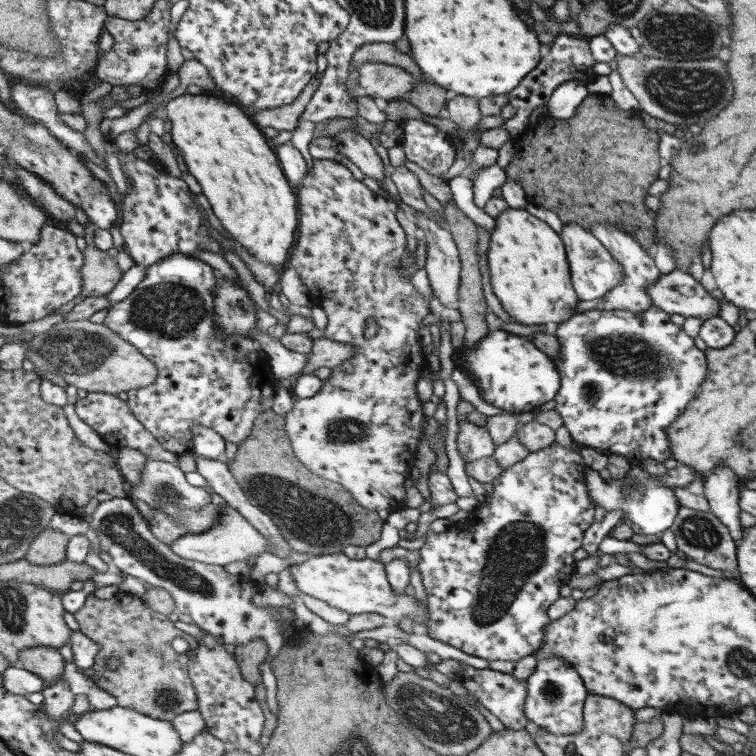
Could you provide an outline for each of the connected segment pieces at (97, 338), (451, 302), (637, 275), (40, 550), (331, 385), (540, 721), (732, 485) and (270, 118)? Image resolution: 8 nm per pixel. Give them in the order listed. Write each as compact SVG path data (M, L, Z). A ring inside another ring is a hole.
M89 318L80 321L65 320L56 324L50 331L36 333L31 339L27 360L30 360L37 367L35 371L39 372L41 376L43 372L57 372L65 378L65 385L71 384L87 393L127 393L131 390L153 385L160 373L157 364L153 360L149 360L134 344L123 340L123 336L113 332L105 323L95 324Z
M423 214L418 215L416 226L427 241L425 268L434 294L441 305L456 308L460 300L462 262L452 232Z
M591 224L590 232L607 248L607 252L614 257L619 264L619 270L623 277L611 291L606 292L603 301L597 304L595 310L627 310L627 312L643 312L651 307L651 299L646 294L646 287L657 280L661 272L655 266L651 258L631 234L624 228L615 228L615 224Z
M47 528L31 543L26 560L33 565L60 564L67 560L68 544L71 537L59 530Z
M315 160L309 173L303 178L301 186L299 187L299 228L295 246L291 250L291 256L288 259L287 268L297 268L297 272L301 275L303 283L309 288L310 294L317 304L325 310L329 322L324 330L324 336L337 339L341 343L351 343L355 345L357 354L349 360L345 360L343 364L335 366L328 379L325 379L325 384L321 388L319 394L315 394L313 398L298 398L293 406L293 410L287 415L287 432L291 433L291 442L295 449L295 454L315 473L319 473L326 480L335 481L351 492L352 496L364 507L370 510L380 511L386 510L388 512L399 511L406 509L405 498L407 498L407 490L405 490L405 480L409 479L409 472L415 466L415 454L417 454L417 446L421 442L423 436L423 400L418 395L418 380L421 377L421 370L429 366L425 353L423 353L423 346L420 343L420 328L421 322L425 320L425 316L429 313L427 300L417 292L413 286L413 280L410 276L402 276L402 267L400 264L401 256L407 250L407 234L401 228L397 216L393 209L389 208L389 201L383 196L376 194L368 188L362 181L355 180L349 168L346 168L341 163L334 160ZM369 318L376 321L378 331L374 337L365 339L365 328Z
M545 657L537 659L535 671L527 678L529 696L525 706L527 717L534 724L557 735L573 735L583 727L582 708L589 690L582 677L575 671L573 664L563 657Z
M717 464L702 479L703 497L709 503L709 510L720 524L727 528L735 542L744 536L739 524L739 480L725 464Z
M323 73L315 74L295 102L273 109L255 111L255 113L252 114L253 120L255 120L260 127L271 126L277 128L279 131L288 130L293 134L295 130L299 128L300 118L303 112L307 110L311 98L313 98L315 92L318 92L319 86L323 81L323 76Z

